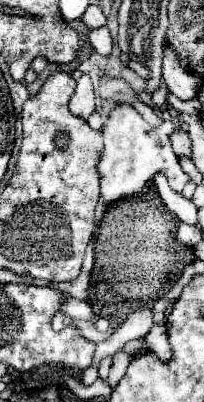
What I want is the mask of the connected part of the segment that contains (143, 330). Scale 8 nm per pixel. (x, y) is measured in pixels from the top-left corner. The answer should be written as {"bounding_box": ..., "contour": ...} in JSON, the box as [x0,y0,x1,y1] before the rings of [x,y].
{"bounding_box":[96,309,152,359],"contour":[[[152,309],[134,311],[104,343],[96,345],[96,359],[104,359],[120,351],[120,347],[132,339],[144,337],[152,327]]]}

